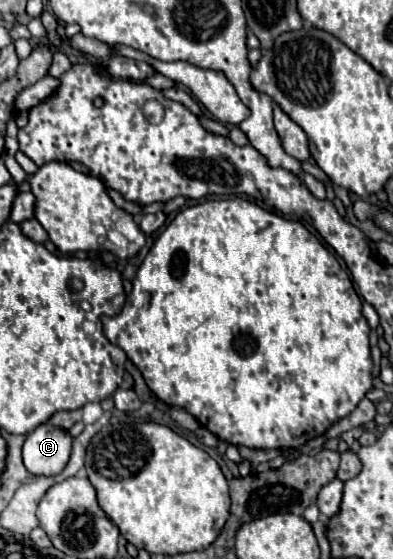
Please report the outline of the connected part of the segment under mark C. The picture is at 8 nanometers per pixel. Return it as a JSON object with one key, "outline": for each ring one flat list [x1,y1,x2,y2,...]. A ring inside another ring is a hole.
{"outline":[[43,423,31,431,23,445,25,467,33,475,57,475,69,461,71,435,61,427]]}

